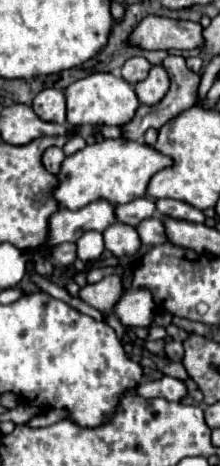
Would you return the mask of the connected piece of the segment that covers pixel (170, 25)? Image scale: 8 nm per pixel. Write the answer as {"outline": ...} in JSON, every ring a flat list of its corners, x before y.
{"outline":[[146,17,130,33,128,45,136,49,194,49,202,45,202,27,190,21,166,17]]}

